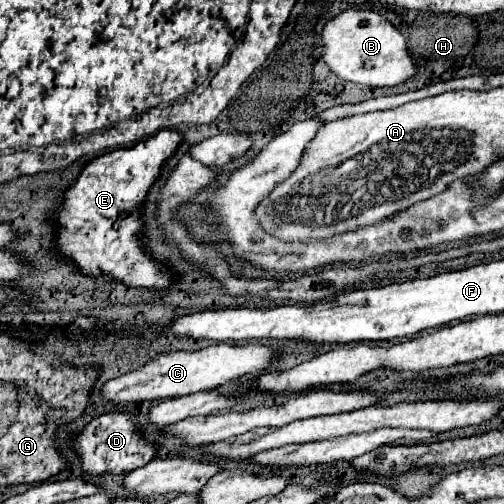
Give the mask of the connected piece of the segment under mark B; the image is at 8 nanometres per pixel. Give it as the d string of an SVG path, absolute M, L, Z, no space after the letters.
M346 9L328 21L322 31L324 61L344 81L370 87L394 87L416 75L416 63L406 47L404 35L382 15L372 11Z

